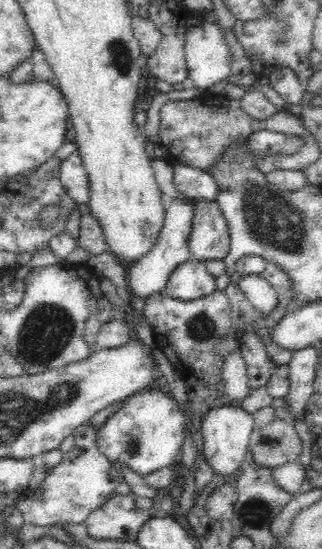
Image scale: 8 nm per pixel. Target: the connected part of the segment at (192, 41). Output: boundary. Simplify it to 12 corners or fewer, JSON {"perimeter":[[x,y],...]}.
{"perimeter":[[213,21],[187,27],[196,87],[230,75],[232,52]]}

